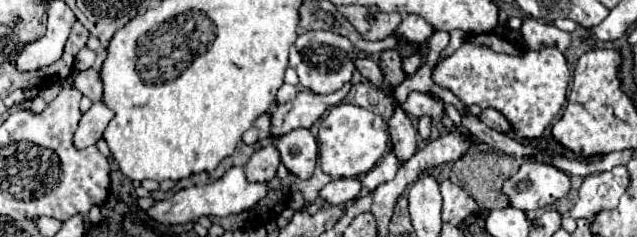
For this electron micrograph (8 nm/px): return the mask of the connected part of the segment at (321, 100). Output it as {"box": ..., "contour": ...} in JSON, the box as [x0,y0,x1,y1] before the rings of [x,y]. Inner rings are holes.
{"box":[271,83,351,135],"contour":[[[351,83],[343,85],[339,91],[329,95],[317,95],[309,89],[303,89],[291,103],[277,105],[275,113],[271,115],[271,135],[285,135],[293,129],[305,127],[311,129],[311,125],[333,105],[339,105],[351,89]]]}

